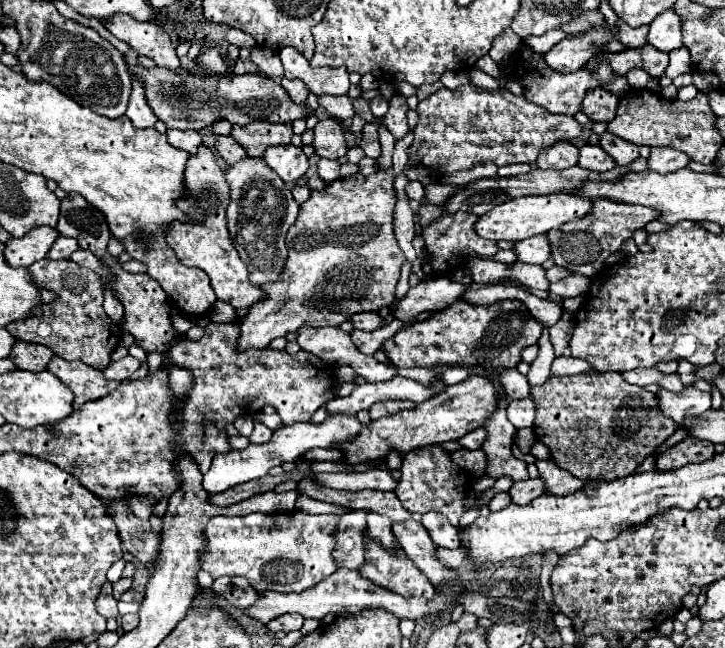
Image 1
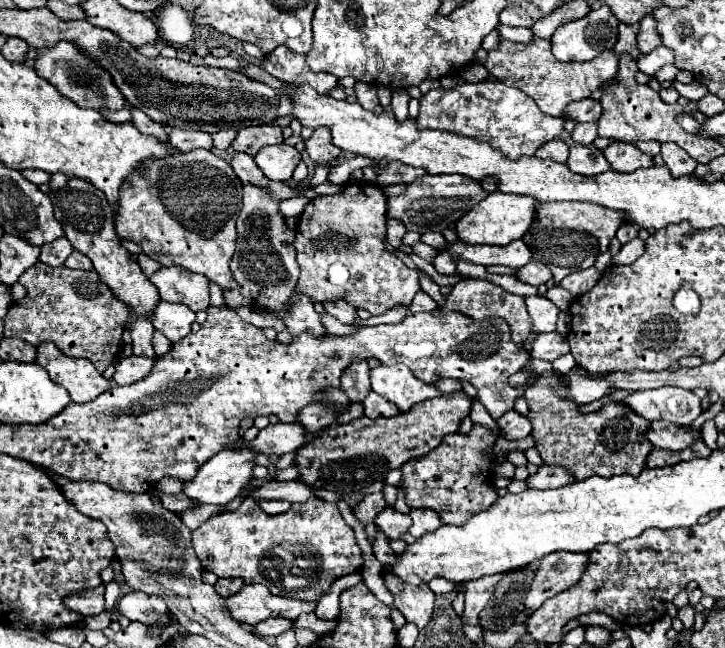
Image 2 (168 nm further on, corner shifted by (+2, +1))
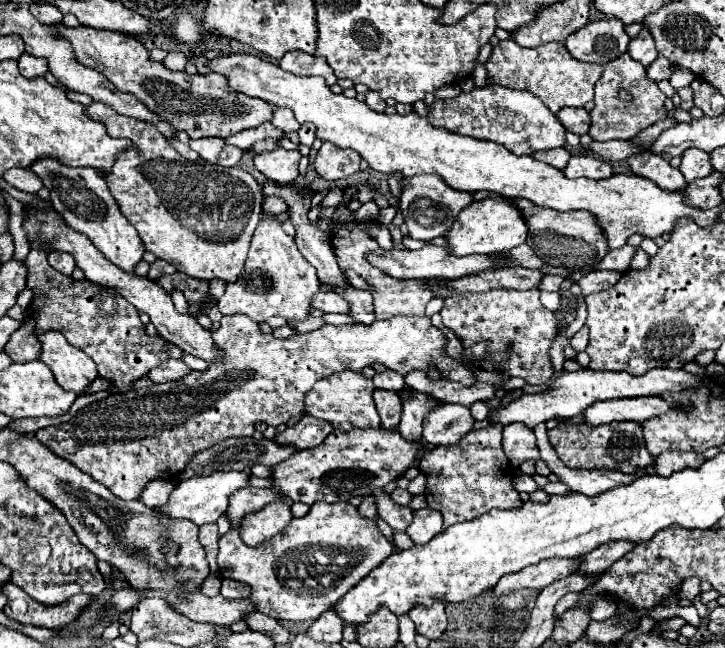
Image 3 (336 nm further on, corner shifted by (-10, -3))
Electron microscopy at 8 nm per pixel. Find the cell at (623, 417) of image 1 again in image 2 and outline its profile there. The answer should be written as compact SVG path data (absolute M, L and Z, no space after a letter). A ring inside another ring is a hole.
M558 374L540 376L524 394L530 406L528 420L532 422L532 436L536 438L536 450L544 464L560 464L562 468L568 468L576 480L586 480L590 476L610 478L616 474L638 476L652 450L652 444L644 440L650 422L634 416L634 412L620 402L608 402L592 414L572 414L572 406L576 408L578 404L564 398L564 388L560 388L556 376Z

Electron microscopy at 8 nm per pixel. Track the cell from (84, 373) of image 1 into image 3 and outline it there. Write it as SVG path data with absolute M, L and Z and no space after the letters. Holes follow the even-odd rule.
M46 332L38 340L42 344L40 360L54 372L56 382L64 390L84 394L98 378L92 358L80 348L68 344L60 332Z

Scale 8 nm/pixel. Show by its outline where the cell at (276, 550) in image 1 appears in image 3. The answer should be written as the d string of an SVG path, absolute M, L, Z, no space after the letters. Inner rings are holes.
M348 502L312 504L304 518L292 518L284 532L266 540L260 548L244 546L244 540L240 540L240 526L230 528L218 540L218 546L216 562L220 576L250 584L250 598L262 614L294 622L316 620L322 612L330 610L340 596L380 566L394 550L386 536L378 530L376 522L360 516ZM324 574L332 574L330 582L324 582ZM290 578L300 580L306 588L288 588ZM324 584L332 588L324 588Z

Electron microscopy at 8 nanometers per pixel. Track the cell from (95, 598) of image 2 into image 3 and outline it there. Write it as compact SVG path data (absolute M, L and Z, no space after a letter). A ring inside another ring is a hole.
M10 582L4 584L2 592L8 598L4 612L10 618L22 624L34 624L34 626L46 626L46 628L60 628L78 620L78 616L92 604L92 596L72 596L70 600L58 606L36 604L36 600L32 600L22 588Z

